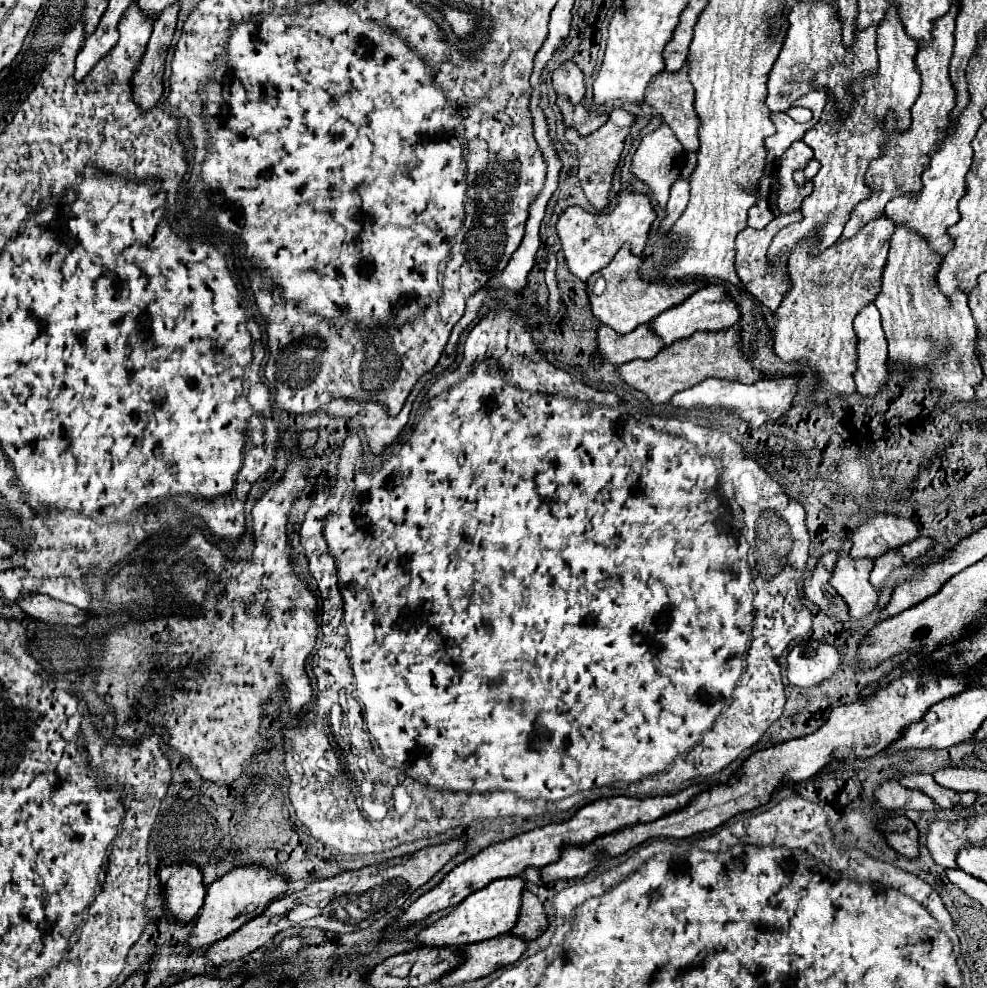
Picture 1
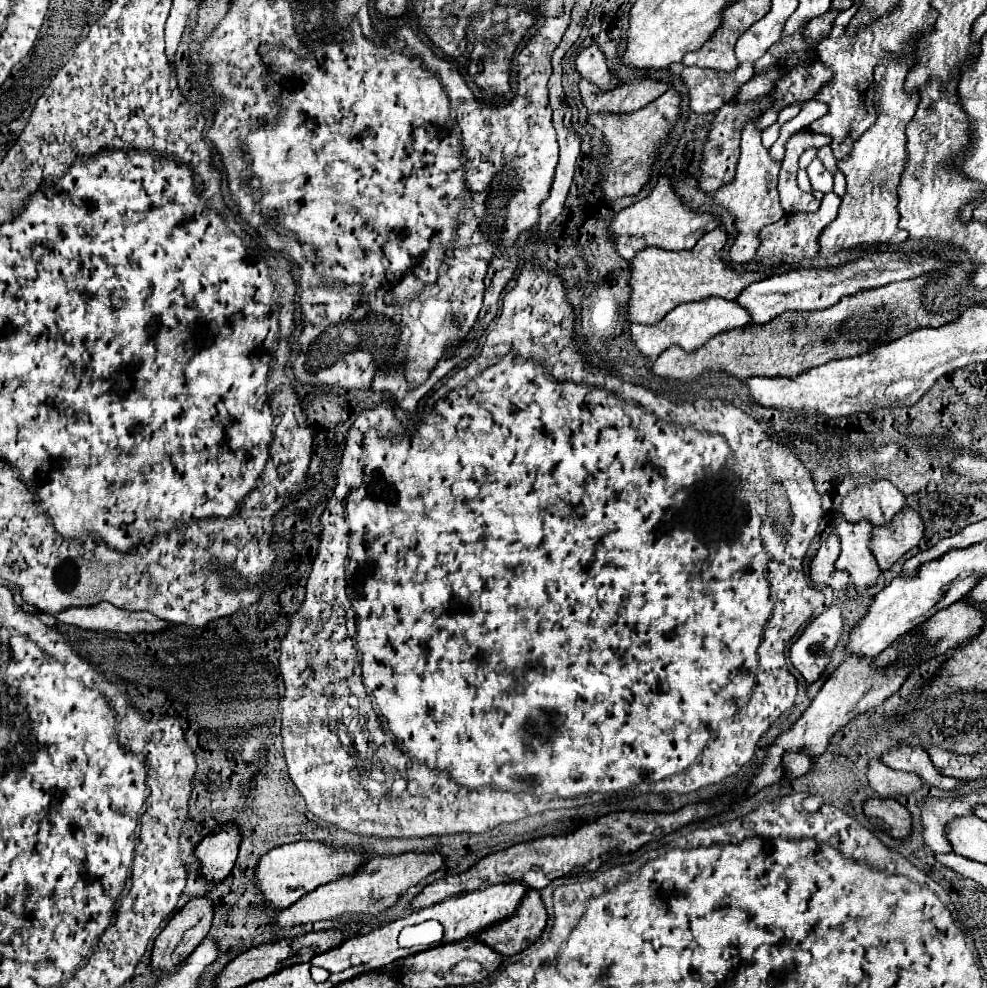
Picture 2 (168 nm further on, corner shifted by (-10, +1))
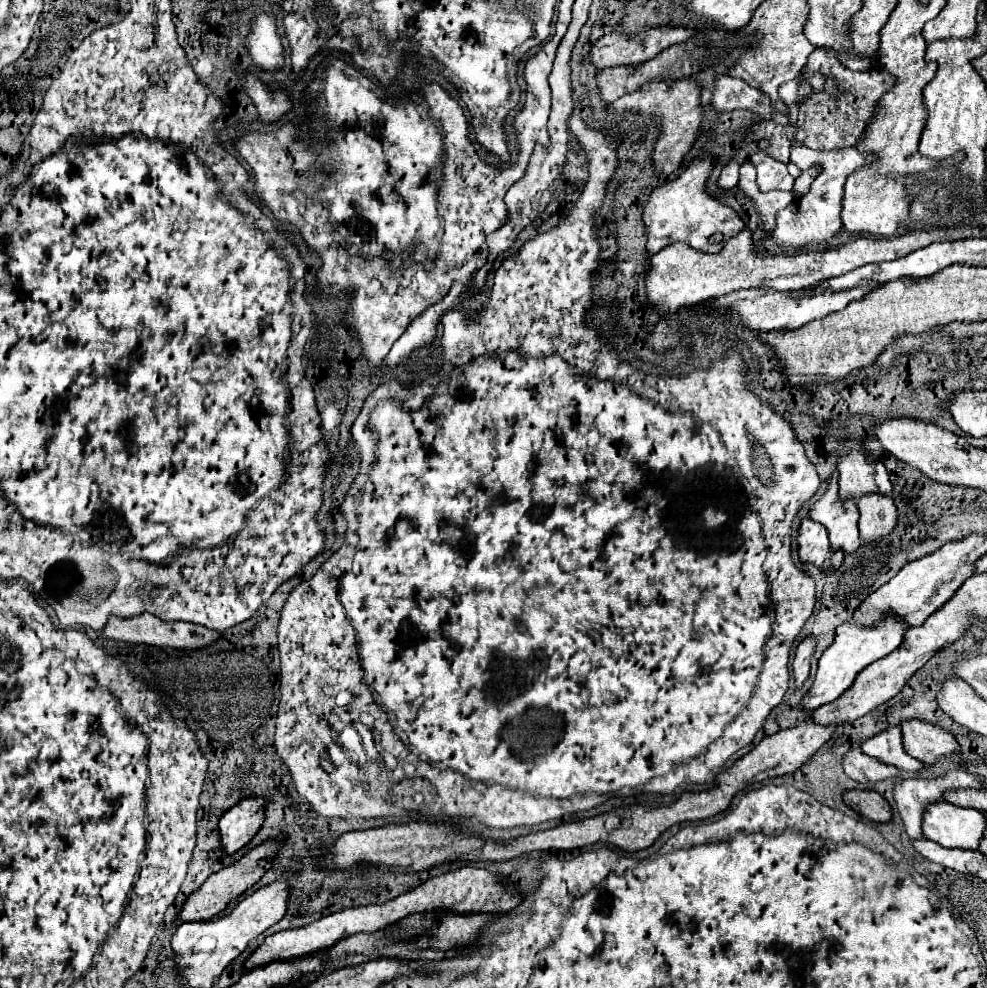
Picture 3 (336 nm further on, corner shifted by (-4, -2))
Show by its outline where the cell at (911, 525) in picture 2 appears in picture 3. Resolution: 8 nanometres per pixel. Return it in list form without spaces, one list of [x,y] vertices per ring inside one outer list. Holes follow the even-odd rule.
[[[865,494],[859,498],[859,512],[859,530],[865,540],[891,534],[897,526],[897,508],[891,496]]]

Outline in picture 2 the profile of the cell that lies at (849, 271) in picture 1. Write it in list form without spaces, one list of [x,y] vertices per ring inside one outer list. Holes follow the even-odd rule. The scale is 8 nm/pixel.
[[[881,63],[875,69],[875,107],[879,107],[879,119],[871,127],[871,131],[865,131],[859,137],[859,143],[855,143],[855,147],[853,147],[851,159],[837,161],[839,171],[847,179],[847,191],[841,197],[839,215],[819,235],[819,253],[835,253],[835,251],[855,249],[855,247],[857,249],[861,249],[861,247],[867,249],[867,247],[875,247],[875,245],[897,247],[897,245],[901,245],[901,243],[907,241],[907,233],[897,229],[897,223],[899,223],[897,189],[899,189],[899,183],[901,183],[901,173],[903,173],[905,163],[907,163],[905,127],[913,119],[915,109],[919,105],[919,99],[915,99],[915,95],[907,95],[903,91],[903,81],[905,81],[907,73],[909,73],[909,69],[903,67],[903,63]]]

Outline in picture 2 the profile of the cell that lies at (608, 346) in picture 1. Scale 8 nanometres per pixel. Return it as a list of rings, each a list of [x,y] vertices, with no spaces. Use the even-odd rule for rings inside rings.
[[[711,297],[695,303],[683,303],[677,305],[671,313],[667,313],[659,323],[655,325],[631,325],[631,341],[637,345],[641,355],[645,357],[659,357],[667,347],[681,345],[685,351],[695,351],[697,347],[703,347],[707,341],[711,341],[715,335],[749,325],[749,315],[741,311],[741,307],[735,301],[727,301],[721,297]]]

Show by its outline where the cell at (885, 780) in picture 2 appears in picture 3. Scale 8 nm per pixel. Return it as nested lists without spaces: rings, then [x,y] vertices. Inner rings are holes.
[[[853,748],[843,756],[843,770],[847,776],[861,782],[863,786],[867,786],[869,782],[899,776],[899,770],[895,766],[879,762],[873,756],[867,756],[861,748]]]

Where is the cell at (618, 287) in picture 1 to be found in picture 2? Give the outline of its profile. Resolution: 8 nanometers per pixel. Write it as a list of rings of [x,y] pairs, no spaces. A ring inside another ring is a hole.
[[[721,227],[706,233],[695,249],[667,251],[659,247],[647,247],[631,259],[629,269],[629,289],[631,297],[627,303],[627,321],[629,323],[659,323],[667,311],[681,303],[691,303],[709,297],[735,299],[735,295],[749,283],[761,281],[765,273],[737,273],[729,267],[725,259],[725,241],[727,235]]]

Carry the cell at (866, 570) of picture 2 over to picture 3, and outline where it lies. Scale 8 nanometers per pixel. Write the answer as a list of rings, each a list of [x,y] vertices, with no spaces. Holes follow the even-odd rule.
[[[833,470],[829,478],[829,488],[827,492],[809,508],[809,516],[817,522],[821,522],[829,530],[831,546],[833,550],[843,550],[847,554],[855,552],[859,548],[859,510],[857,510],[857,500],[839,498],[839,486],[837,486],[839,472]]]

